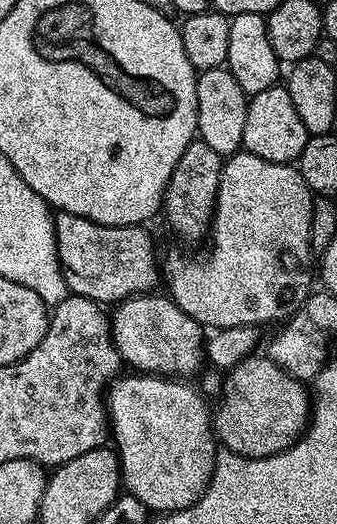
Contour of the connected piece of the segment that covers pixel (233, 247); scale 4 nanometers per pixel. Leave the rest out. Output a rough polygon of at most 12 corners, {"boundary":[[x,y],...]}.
{"boundary":[[296,164],[221,166],[213,250],[163,257],[210,330],[284,322],[315,281]]}

